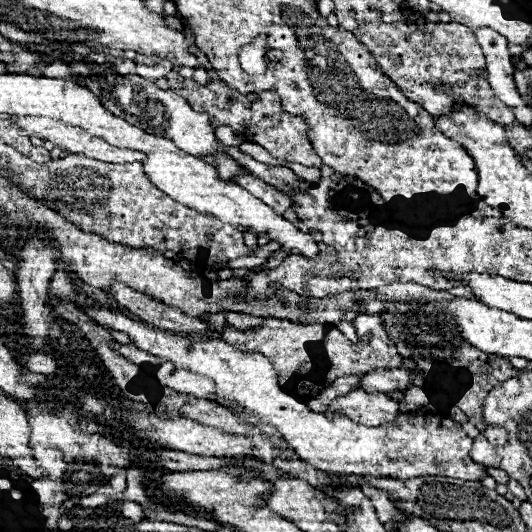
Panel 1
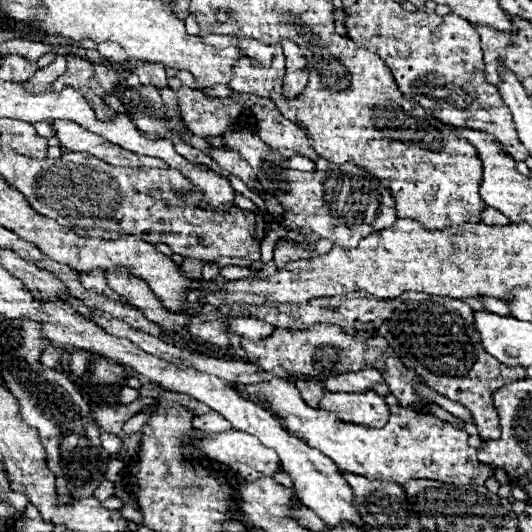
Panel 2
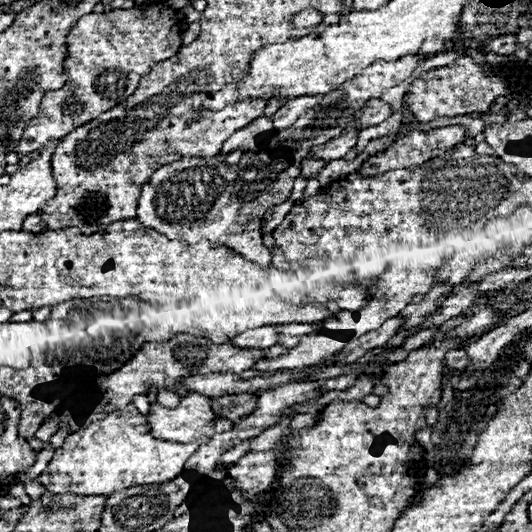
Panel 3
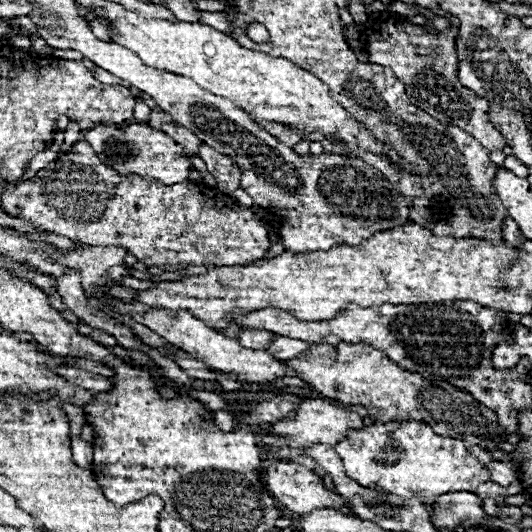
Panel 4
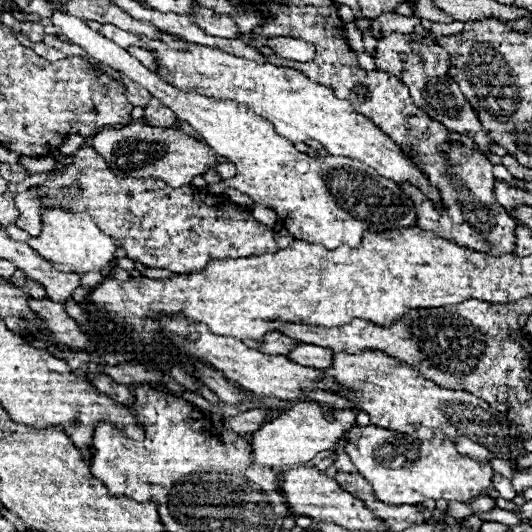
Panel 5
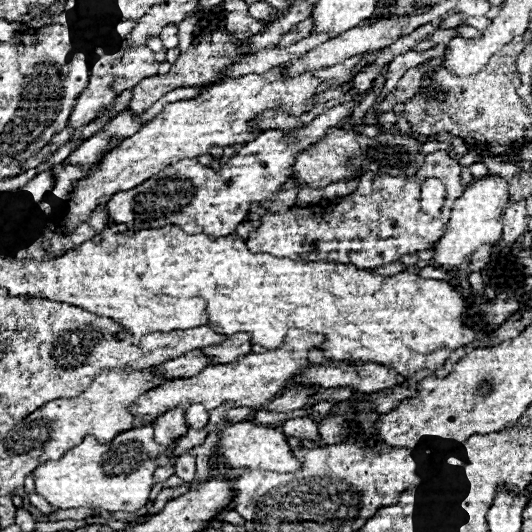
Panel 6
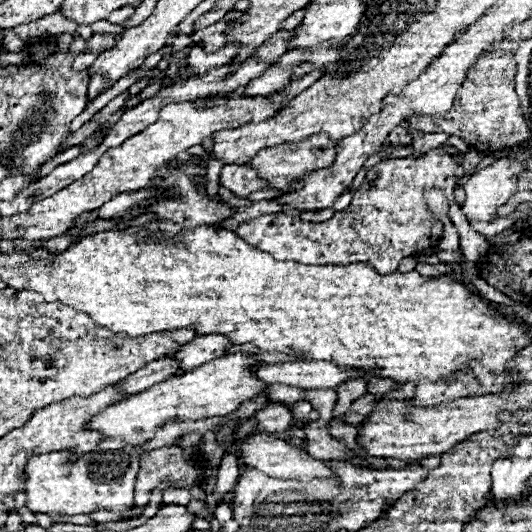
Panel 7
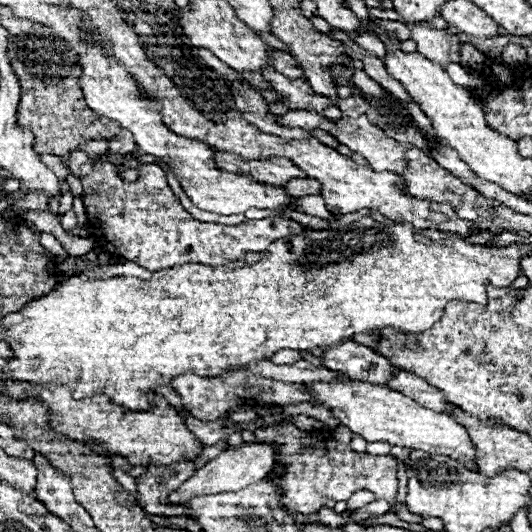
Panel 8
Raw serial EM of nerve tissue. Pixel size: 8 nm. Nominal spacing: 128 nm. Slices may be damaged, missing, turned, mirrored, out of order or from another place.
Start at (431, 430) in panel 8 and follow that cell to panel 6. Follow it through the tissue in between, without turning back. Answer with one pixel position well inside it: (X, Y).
(248, 382)

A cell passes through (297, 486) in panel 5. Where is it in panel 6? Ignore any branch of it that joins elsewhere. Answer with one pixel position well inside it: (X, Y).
(179, 518)

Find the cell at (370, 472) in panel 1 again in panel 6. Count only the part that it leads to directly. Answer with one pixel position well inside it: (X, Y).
(116, 476)

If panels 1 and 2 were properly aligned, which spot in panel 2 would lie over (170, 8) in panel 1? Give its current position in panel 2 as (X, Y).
(170, 8)

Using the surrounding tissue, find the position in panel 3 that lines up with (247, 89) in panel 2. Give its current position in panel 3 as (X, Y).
(291, 88)

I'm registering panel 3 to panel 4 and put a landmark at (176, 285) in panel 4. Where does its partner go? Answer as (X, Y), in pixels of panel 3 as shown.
(348, 284)

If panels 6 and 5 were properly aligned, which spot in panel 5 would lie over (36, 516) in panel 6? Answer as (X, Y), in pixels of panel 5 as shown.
(495, 516)

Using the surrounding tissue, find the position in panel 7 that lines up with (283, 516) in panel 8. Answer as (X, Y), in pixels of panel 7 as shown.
(248, 516)

